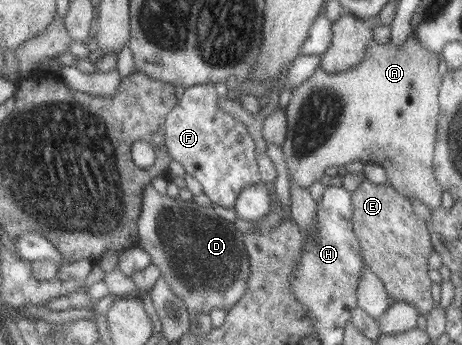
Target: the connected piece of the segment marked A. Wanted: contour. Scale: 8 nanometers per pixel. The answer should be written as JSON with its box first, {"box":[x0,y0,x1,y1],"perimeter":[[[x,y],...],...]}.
{"box":[282,36,443,210],"perimeter":[[[410,36],[402,45],[394,45],[391,40],[383,44],[376,42],[371,43],[371,45],[367,47],[365,58],[358,65],[353,65],[350,69],[342,73],[328,74],[320,69],[309,73],[298,83],[297,87],[292,90],[292,93],[290,93],[292,98],[284,109],[287,117],[287,132],[282,149],[289,181],[293,181],[298,187],[308,188],[324,177],[324,171],[326,171],[328,167],[337,165],[343,168],[343,166],[352,161],[361,161],[364,165],[369,163],[383,167],[387,173],[386,183],[392,186],[400,195],[410,200],[412,198],[417,199],[421,204],[427,205],[431,210],[440,207],[443,188],[435,178],[433,163],[437,121],[439,118],[439,101],[437,97],[441,87],[441,76],[438,73],[439,61],[438,54],[428,51],[418,39]]]}

